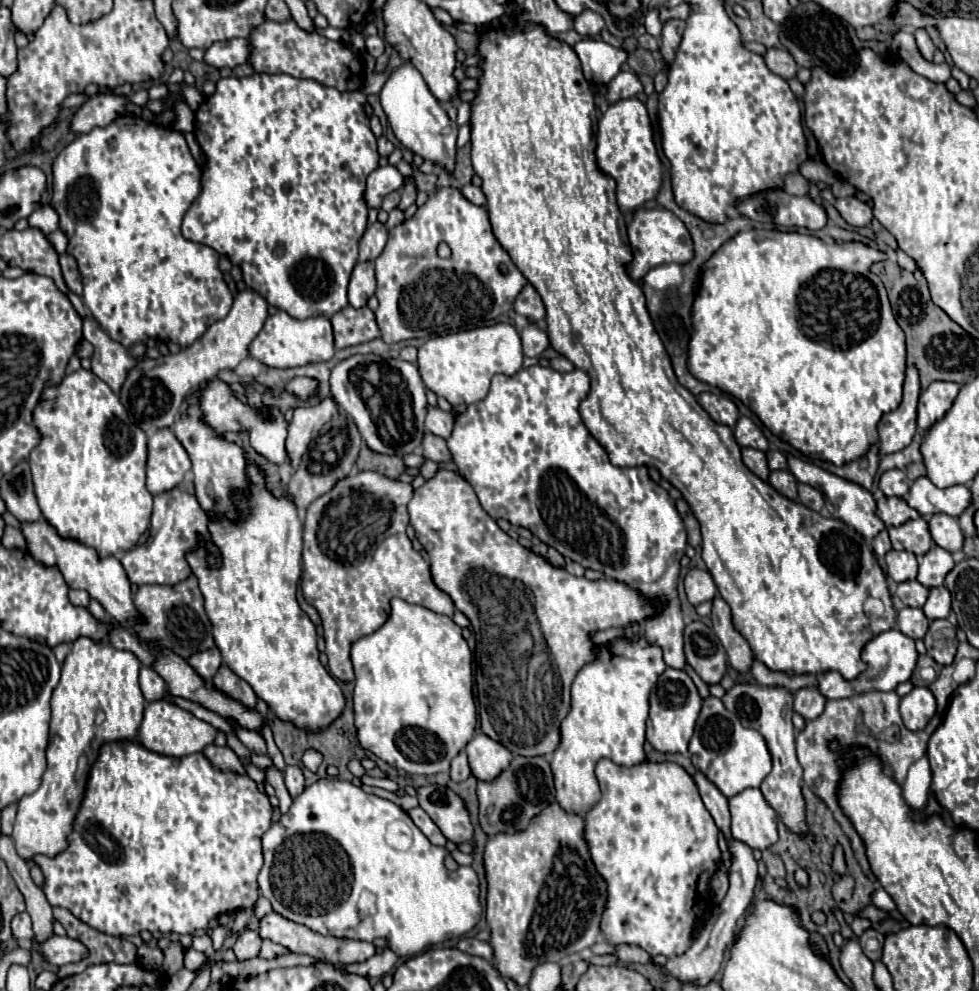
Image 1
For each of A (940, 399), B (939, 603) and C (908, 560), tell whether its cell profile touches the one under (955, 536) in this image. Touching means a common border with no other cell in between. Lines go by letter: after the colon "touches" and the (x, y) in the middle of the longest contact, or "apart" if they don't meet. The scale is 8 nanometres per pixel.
A: apart
B: apart
C: apart

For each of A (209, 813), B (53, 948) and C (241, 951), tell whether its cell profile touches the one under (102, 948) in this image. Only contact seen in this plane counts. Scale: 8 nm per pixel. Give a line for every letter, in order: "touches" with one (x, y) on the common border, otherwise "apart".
A: touches (88, 924)
B: touches (83, 944)
C: apart

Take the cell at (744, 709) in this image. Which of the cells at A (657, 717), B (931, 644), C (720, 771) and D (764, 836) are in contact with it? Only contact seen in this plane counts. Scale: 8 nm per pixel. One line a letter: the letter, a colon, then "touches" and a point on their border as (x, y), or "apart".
A: apart
B: apart
C: touches (756, 731)
D: touches (769, 805)

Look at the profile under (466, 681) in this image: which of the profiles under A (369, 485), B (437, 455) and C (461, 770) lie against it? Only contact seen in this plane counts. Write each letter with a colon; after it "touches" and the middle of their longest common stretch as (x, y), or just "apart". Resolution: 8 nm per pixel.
A: touches (385, 621)
B: apart
C: touches (452, 759)

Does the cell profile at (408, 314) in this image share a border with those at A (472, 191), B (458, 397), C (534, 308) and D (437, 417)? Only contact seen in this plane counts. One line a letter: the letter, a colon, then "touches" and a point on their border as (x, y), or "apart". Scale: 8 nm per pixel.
A: touches (470, 200)
B: touches (452, 332)
C: touches (516, 297)
D: apart

